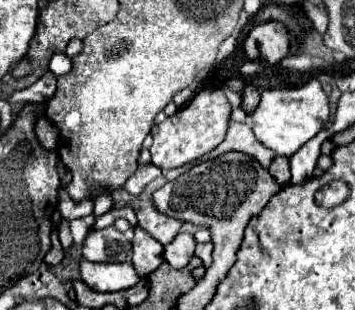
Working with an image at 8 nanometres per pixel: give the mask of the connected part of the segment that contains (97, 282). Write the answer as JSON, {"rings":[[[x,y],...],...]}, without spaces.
{"rings":[[[87,259],[81,261],[81,277],[83,281],[101,293],[123,291],[139,283],[139,275],[131,263],[91,263]]]}

